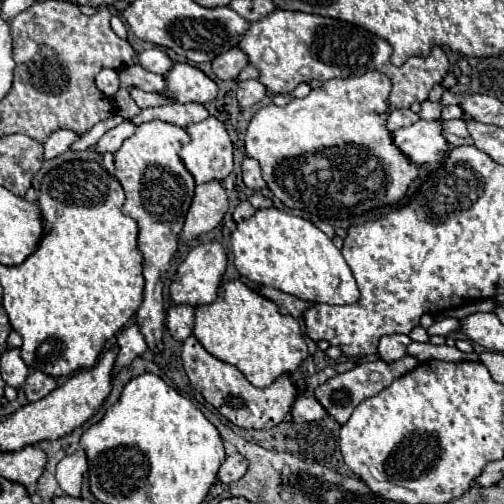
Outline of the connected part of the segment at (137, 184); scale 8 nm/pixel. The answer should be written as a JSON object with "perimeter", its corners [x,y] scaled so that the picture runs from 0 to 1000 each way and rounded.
{"perimeter":[[[300,238],[272,250],[272,262],[228,302],[228,353],[240,361],[252,389],[244,425],[276,440],[276,496],[288,512],[288,583],[280,611],[272,615],[272,643],[280,647],[280,663],[300,694],[319,690],[327,643],[319,587],[323,552],[351,496],[351,468],[387,385],[387,357],[371,341],[363,317],[355,317],[355,294],[363,294],[371,278],[379,278],[379,270],[371,270],[367,254],[323,238]]]}

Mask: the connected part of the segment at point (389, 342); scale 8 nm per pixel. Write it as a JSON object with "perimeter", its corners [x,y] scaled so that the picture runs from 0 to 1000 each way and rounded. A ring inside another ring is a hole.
{"perimeter":[[[804,663],[760,667],[752,675],[752,710],[760,710],[764,718],[784,718],[784,714],[800,710],[812,679],[815,679],[815,671]]]}

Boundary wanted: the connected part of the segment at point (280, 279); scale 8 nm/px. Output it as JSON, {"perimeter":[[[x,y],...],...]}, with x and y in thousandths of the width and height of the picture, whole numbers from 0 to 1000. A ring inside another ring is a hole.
{"perimeter":[[[550,413],[510,417],[506,429],[470,444],[458,496],[474,544],[514,567],[538,567],[625,603],[704,603],[712,595],[712,571],[673,492],[605,433]]]}

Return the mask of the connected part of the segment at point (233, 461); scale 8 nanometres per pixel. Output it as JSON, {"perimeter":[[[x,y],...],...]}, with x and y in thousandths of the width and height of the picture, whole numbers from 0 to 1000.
{"perimeter":[[[462,901],[462,905],[454,905],[454,909],[438,921],[431,944],[435,944],[435,952],[438,952],[442,960],[462,960],[462,956],[470,956],[474,948],[482,948],[486,937],[490,937],[490,909],[486,909],[486,905],[474,905],[474,901]]]}

